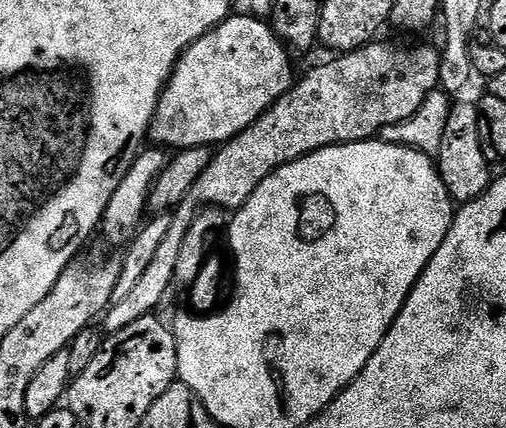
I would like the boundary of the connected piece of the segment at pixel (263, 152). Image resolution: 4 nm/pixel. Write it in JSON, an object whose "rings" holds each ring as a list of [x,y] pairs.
{"rings":[[[373,43],[356,49],[353,53],[337,56],[336,61],[328,61],[325,65],[316,65],[304,78],[297,80],[292,90],[284,97],[277,99],[275,103],[256,120],[245,133],[239,133],[230,141],[215,150],[211,163],[198,175],[198,183],[190,187],[186,199],[176,206],[171,214],[172,222],[170,231],[166,231],[166,239],[158,247],[150,267],[146,267],[145,273],[140,276],[138,284],[130,290],[126,299],[108,306],[103,314],[102,329],[105,334],[111,335],[130,327],[130,323],[138,323],[138,319],[151,317],[157,312],[156,308],[164,301],[168,289],[173,288],[175,279],[174,267],[181,250],[182,239],[185,238],[187,229],[197,215],[201,207],[215,207],[221,211],[235,211],[240,209],[254,195],[258,183],[269,177],[275,169],[281,169],[283,165],[289,165],[305,157],[307,153],[313,153],[319,149],[325,149],[331,145],[348,145],[352,141],[373,140],[384,128],[394,124],[402,124],[410,120],[419,111],[427,96],[438,89],[440,84],[440,49],[431,49],[428,45],[416,45],[413,49],[407,49],[404,45],[380,45]]]}

